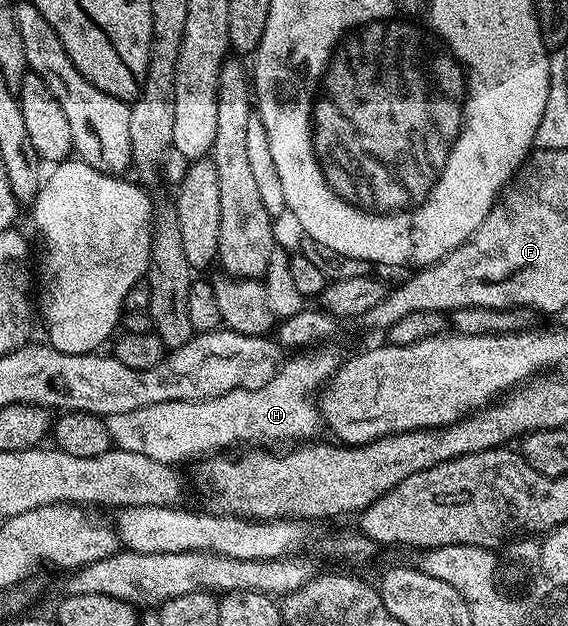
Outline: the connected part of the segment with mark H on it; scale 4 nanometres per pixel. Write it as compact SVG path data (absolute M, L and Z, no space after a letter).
M303 350L292 358L284 359L279 373L265 386L257 390L238 388L211 400L182 400L181 402L157 402L153 406L141 406L139 410L129 410L127 414L113 414L106 417L107 429L112 445L133 454L145 454L162 464L182 465L182 460L195 460L210 457L212 454L231 450L234 444L239 446L279 446L292 442L311 442L316 439L321 428L321 413L317 403L317 393L335 374L341 364L340 357L321 350Z

